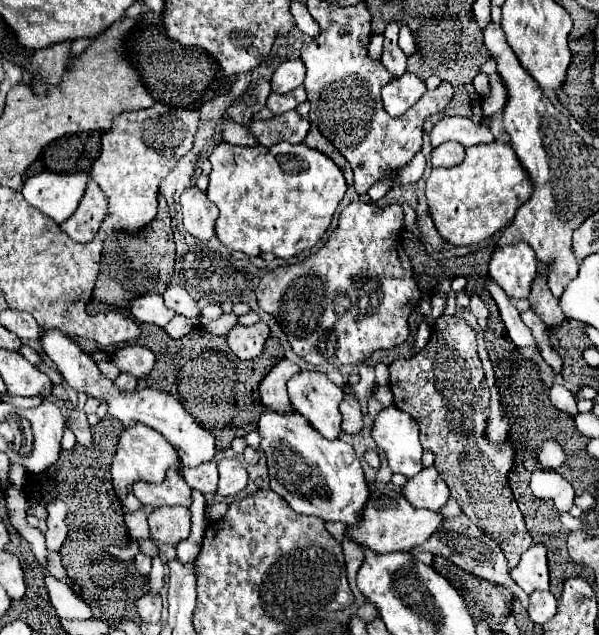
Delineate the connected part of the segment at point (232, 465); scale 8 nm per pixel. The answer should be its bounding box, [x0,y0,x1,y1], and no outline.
[219,458,247,496]

